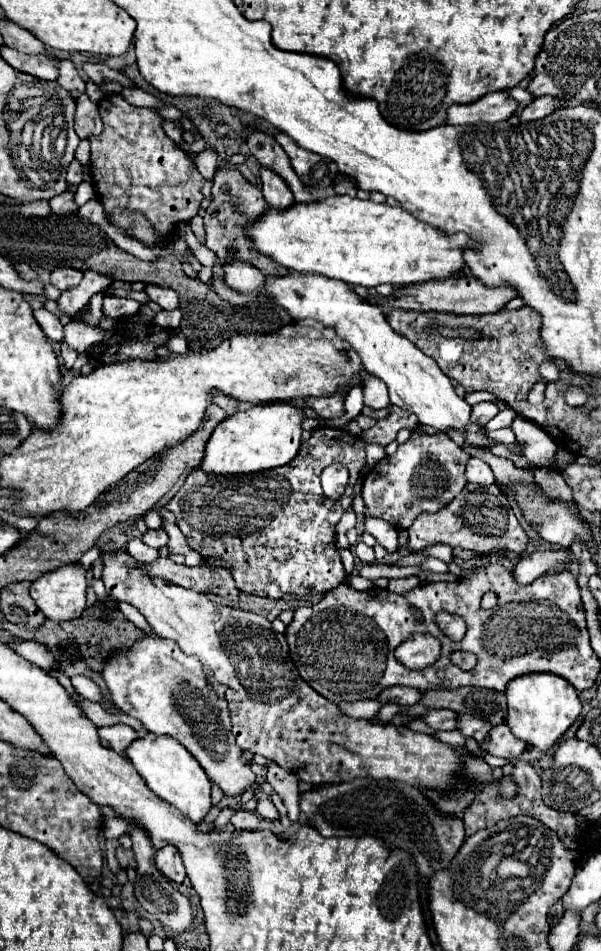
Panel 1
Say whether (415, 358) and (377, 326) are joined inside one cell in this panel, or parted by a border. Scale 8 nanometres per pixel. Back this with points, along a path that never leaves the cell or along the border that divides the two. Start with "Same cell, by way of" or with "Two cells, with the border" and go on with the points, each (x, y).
Same cell, by way of (396, 344)

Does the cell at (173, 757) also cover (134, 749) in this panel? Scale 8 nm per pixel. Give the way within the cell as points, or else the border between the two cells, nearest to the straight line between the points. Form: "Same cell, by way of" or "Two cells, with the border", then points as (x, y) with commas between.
Same cell, by way of (153, 766)

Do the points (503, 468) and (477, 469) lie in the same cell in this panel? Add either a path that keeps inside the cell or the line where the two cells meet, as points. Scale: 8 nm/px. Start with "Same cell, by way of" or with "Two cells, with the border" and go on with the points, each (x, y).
Two cells, with the border (471, 457), (478, 457), (484, 460), (484, 462), (487, 462), (490, 465), (490, 468), (492, 468), (492, 472), (494, 472), (495, 474), (497, 483)

